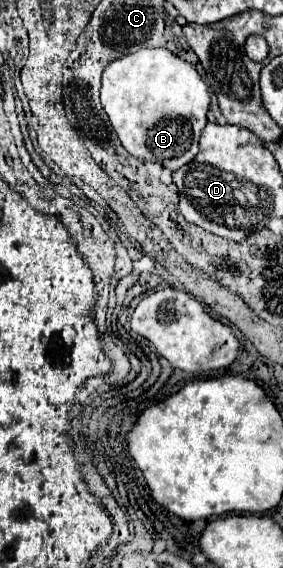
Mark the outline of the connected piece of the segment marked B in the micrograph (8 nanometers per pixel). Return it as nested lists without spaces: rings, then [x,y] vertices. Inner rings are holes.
[[[142,48],[134,54],[126,54],[114,62],[110,62],[102,74],[100,88],[102,106],[110,118],[114,132],[118,134],[120,144],[138,160],[158,162],[164,168],[176,172],[186,166],[198,154],[198,138],[200,130],[206,126],[206,112],[210,104],[208,88],[196,68],[172,54],[166,48]]]

